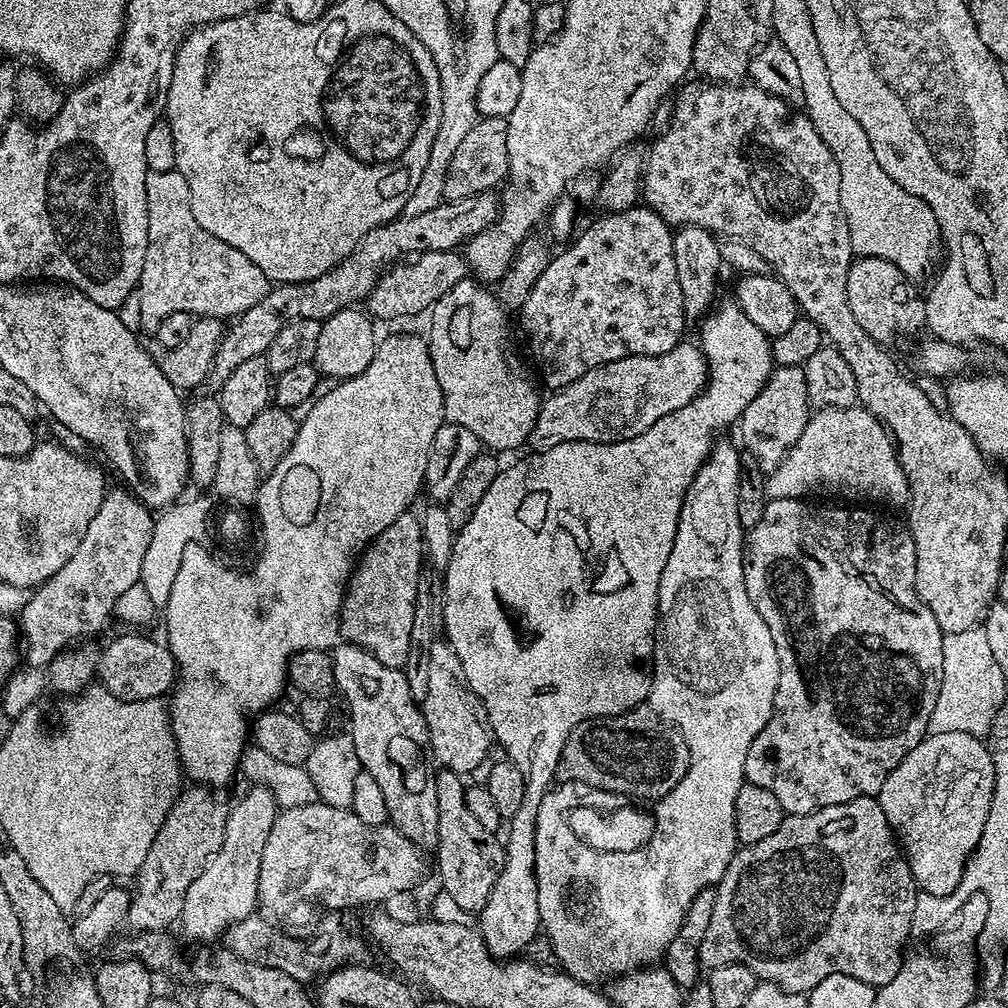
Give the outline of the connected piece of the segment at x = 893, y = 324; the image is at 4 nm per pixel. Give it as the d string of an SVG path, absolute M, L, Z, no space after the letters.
M861 256L853 259L848 271L846 298L858 326L862 326L862 330L866 330L877 344L888 346L896 335L912 336L919 328L925 327L924 296L916 296L916 287L906 274L902 274L902 270L898 270L898 266L894 266L894 262Z

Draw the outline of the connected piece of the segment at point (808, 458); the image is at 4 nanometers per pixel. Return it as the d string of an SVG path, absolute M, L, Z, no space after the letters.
M853 406L850 408L822 408L813 411L809 415L806 426L802 430L802 434L798 438L798 442L794 442L794 446L786 454L786 458L778 465L775 472L767 477L766 487L769 497L773 500L804 500L805 498L824 498L820 496L841 496L844 502L864 502L860 500L869 500L872 504L889 504L892 508L903 509L908 502L908 479L900 465L900 456L896 452L896 442L891 434L885 428L884 423L878 418L874 418L874 414L870 414L862 407Z

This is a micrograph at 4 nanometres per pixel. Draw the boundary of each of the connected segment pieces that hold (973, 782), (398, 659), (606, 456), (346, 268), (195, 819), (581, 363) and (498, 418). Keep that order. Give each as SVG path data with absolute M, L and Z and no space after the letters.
M929 734L882 782L879 802L908 861L917 889L930 896L951 896L964 877L964 865L975 852L988 821L994 798L996 775L990 766L990 748L979 736L970 734Z
M412 515L399 516L364 549L352 569L344 604L340 607L341 637L374 654L382 666L399 669L403 669L410 654L410 629L414 627L414 606L418 582L422 579L420 567L426 564L420 516Z
M735 302L721 303L711 314L703 317L699 325L700 337L698 343L701 348L752 348L752 384L743 384L736 380L732 372L724 376L720 368L713 367L710 379L704 385L704 391L682 410L674 410L666 414L666 418L658 418L650 430L638 434L629 440L623 440L617 444L595 444L594 442L562 442L545 452L532 452L525 460L517 464L505 467L494 478L490 490L478 502L478 510L470 514L470 522L458 529L454 550L450 554L450 566L442 573L444 579L444 614L442 619L442 632L446 635L446 642L458 654L458 662L462 662L462 671L466 674L466 682L470 682L470 690L478 694L478 698L484 703L484 709L488 715L488 725L492 728L495 743L505 748L507 759L511 760L518 770L522 770L526 782L526 798L522 800L522 806L518 808L518 814L510 817L512 829L508 832L508 840L503 841L504 846L504 869L498 876L498 882L494 884L494 890L486 902L484 909L478 913L478 931L480 937L486 942L490 954L497 958L516 958L527 949L529 942L541 931L540 915L538 914L538 882L536 881L536 819L542 802L549 795L548 787L552 779L557 779L562 758L562 750L566 746L566 738L582 722L596 720L600 716L617 716L619 712L630 712L633 708L639 708L647 701L648 692L652 689L652 674L650 665L652 662L652 651L656 645L656 633L654 631L654 609L658 598L658 582L662 578L662 566L666 566L666 558L670 558L670 550L674 546L674 534L678 530L678 518L682 510L682 502L686 498L686 490L690 482L698 474L698 470L704 465L708 455L712 453L714 439L712 440L712 428L724 428L727 424L735 425L740 416L746 410L746 406L756 395L758 389L763 386L769 374L773 370L772 341L769 336L742 310Z
M495 191L479 192L461 200L441 202L434 206L434 210L426 210L426 214L418 214L414 218L401 214L389 224L379 224L374 230L370 230L370 234L360 239L359 248L354 249L342 263L324 276L306 284L273 287L268 295L263 296L254 306L250 306L250 310L243 312L235 322L229 323L220 338L220 345L216 347L207 383L213 384L213 389L219 390L226 378L230 378L230 374L234 374L238 366L242 366L242 362L265 355L274 338L278 338L280 331L293 320L323 322L331 316L339 316L345 310L351 309L348 307L359 300L360 303L367 301L381 276L401 257L408 258L426 251L457 251L494 223L499 210L500 201Z
M211 786L188 787L177 796L166 822L162 822L162 830L158 830L154 838L154 846L146 853L146 862L142 862L134 877L136 888L132 892L126 921L133 933L171 929L171 924L175 925L182 914L186 890L190 890L194 878L206 870L222 846L230 811L229 801L224 801L225 793Z
M647 206L609 212L601 217L580 237L577 235L565 252L557 256L555 253L549 259L542 278L534 282L530 298L526 298L518 313L520 328L532 351L531 363L534 368L536 363L548 390L565 388L582 374L627 356L666 354L683 337L680 335L686 317L682 286L678 286L678 266L674 266L673 229Z
M468 278L459 290L440 297L430 309L432 329L426 332L426 339L428 353L434 362L434 374L438 374L438 386L442 386L445 421L466 426L466 430L475 434L485 449L501 454L500 452L512 452L515 448L523 449L527 445L530 430L534 430L534 422L540 413L542 396L541 393L536 393L536 388L528 377L529 365L526 360L524 365L524 360L512 341L512 328L508 325L506 309L496 301L489 289L487 292L484 288L487 287Z

